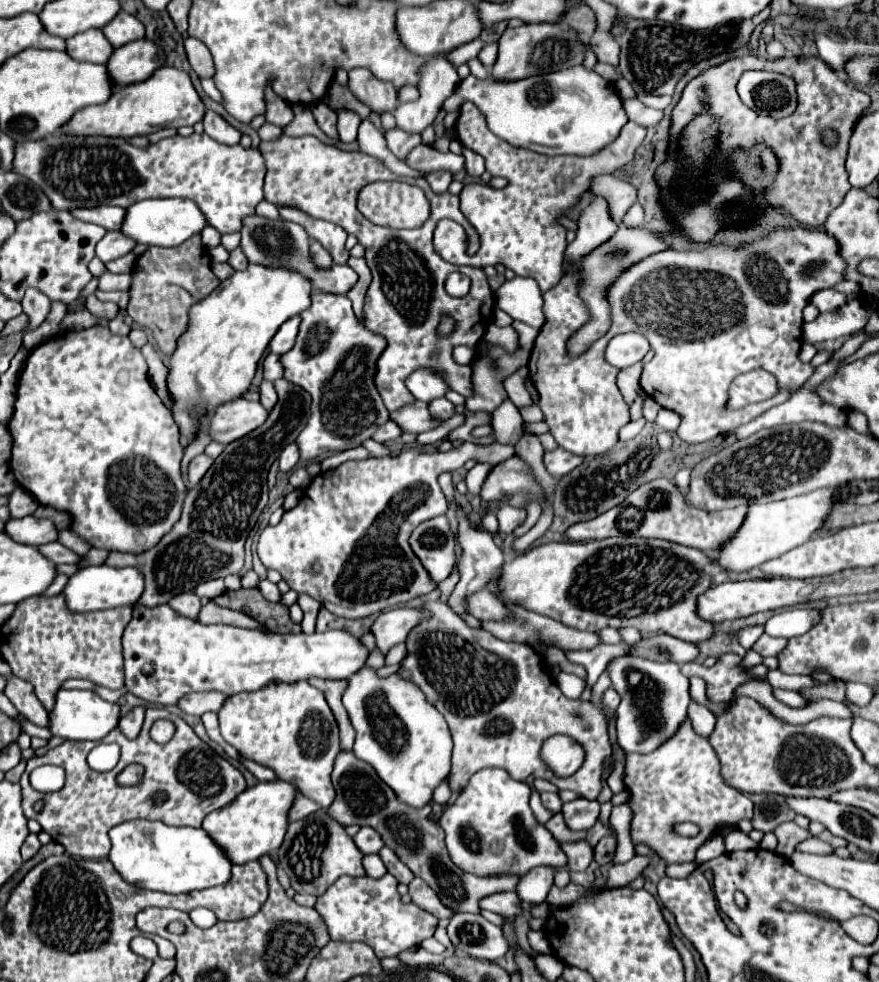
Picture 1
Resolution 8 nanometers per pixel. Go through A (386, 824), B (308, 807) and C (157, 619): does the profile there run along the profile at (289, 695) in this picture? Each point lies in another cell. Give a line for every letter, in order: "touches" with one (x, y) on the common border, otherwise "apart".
A: touches (331, 780)
B: touches (311, 799)
C: touches (268, 683)

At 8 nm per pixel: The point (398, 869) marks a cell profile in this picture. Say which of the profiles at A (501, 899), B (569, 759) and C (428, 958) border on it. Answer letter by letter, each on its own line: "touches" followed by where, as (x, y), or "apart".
A: apart
B: apart
C: apart

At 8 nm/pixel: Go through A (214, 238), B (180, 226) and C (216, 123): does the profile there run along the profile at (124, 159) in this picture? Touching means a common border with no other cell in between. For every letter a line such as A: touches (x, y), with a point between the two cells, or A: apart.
A: touches (216, 229)
B: touches (175, 198)
C: touches (218, 141)

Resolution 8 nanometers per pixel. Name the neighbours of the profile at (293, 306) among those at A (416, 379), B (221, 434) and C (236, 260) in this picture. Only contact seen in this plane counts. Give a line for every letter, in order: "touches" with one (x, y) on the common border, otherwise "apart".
A: apart
B: touches (223, 405)
C: touches (241, 270)

